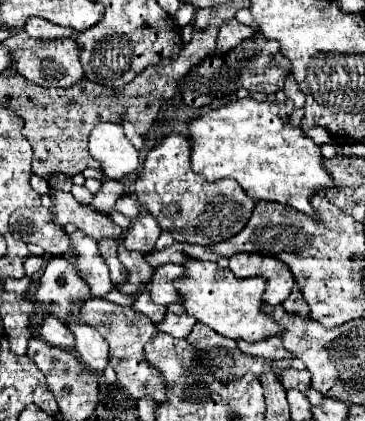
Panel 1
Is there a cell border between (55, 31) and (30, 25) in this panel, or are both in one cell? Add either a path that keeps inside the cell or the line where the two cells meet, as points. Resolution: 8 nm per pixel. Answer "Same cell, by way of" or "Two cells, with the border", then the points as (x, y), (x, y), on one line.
Same cell, by way of (30, 27)

